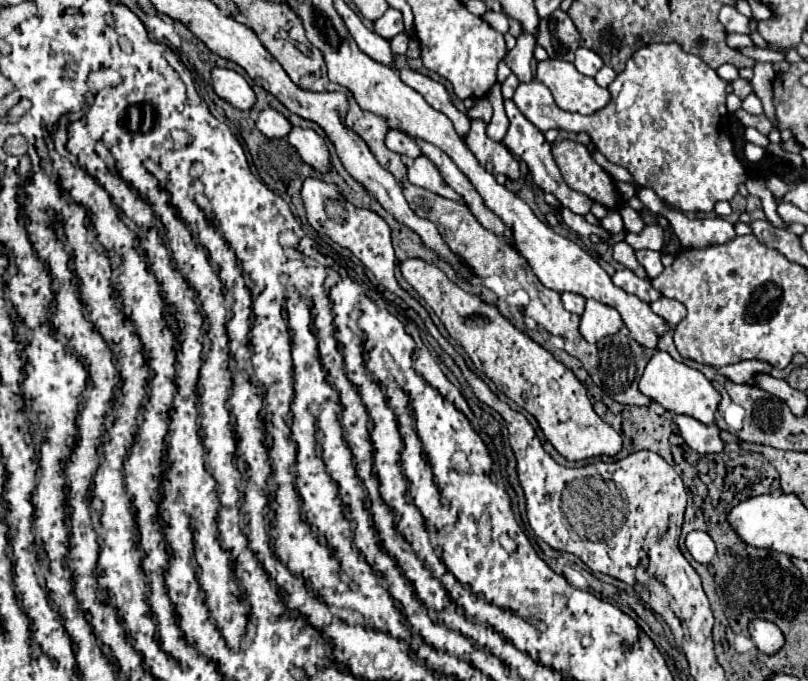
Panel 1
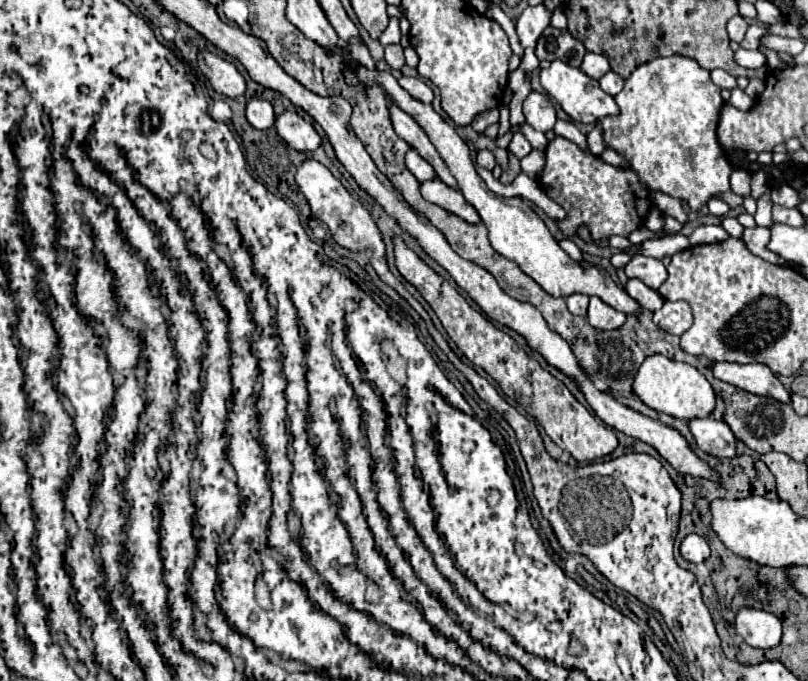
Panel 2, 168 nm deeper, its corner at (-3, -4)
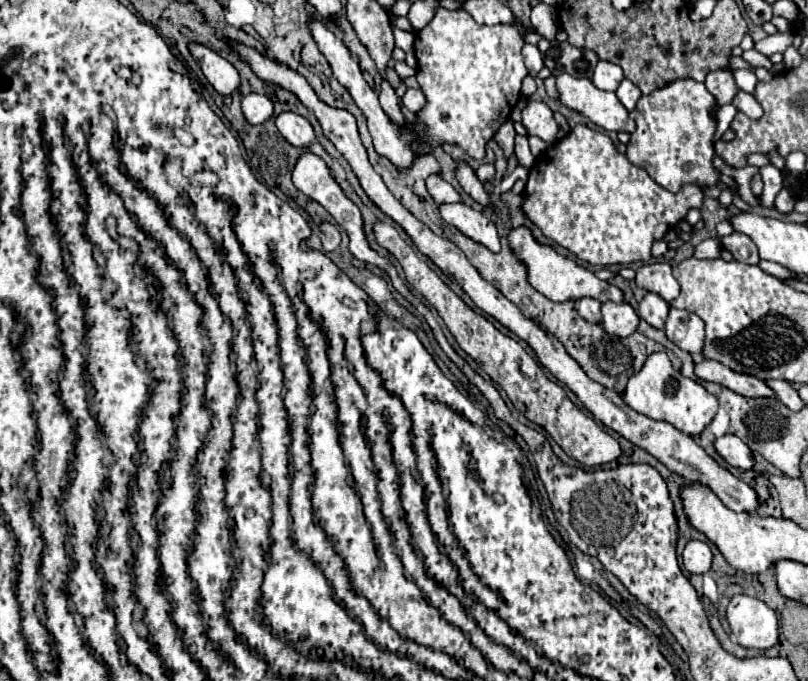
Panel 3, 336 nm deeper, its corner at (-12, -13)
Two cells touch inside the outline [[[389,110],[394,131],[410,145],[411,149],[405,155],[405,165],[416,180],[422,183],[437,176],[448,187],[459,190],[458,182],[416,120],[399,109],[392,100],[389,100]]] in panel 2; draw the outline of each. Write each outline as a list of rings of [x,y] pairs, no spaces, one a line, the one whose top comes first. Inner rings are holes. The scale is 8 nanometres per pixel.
[[[389,100],[389,110],[396,134],[401,139],[404,139],[410,145],[410,148],[414,149],[421,157],[430,162],[430,165],[432,165],[436,172],[436,176],[441,181],[446,183],[448,187],[459,190],[458,182],[452,173],[450,173],[450,169],[448,169],[448,166],[446,166],[446,163],[444,163],[444,160],[438,154],[438,150],[430,142],[428,135],[426,135],[416,120],[404,113],[402,109],[399,109],[392,100]]]
[[[412,148],[405,155],[405,165],[419,183],[436,177],[436,172],[430,162],[426,161]]]

